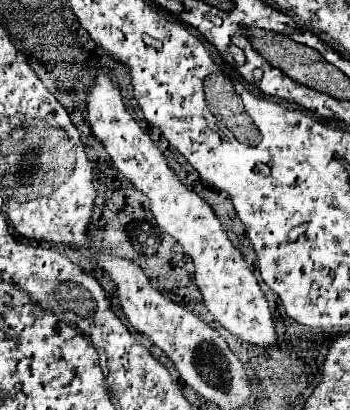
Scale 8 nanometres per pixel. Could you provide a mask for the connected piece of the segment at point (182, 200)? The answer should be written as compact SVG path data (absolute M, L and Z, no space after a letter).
M110 69L98 71L96 87L92 87L88 93L88 119L92 133L106 147L114 167L150 199L150 209L158 227L170 233L182 245L186 255L192 257L196 267L196 287L200 289L204 305L214 315L214 319L248 345L276 345L278 337L274 329L274 317L270 315L266 297L242 253L230 243L212 207L178 181L178 177L168 167L166 157L150 139L148 131L144 131L142 125L130 117L126 105L120 99L120 89L112 83Z

